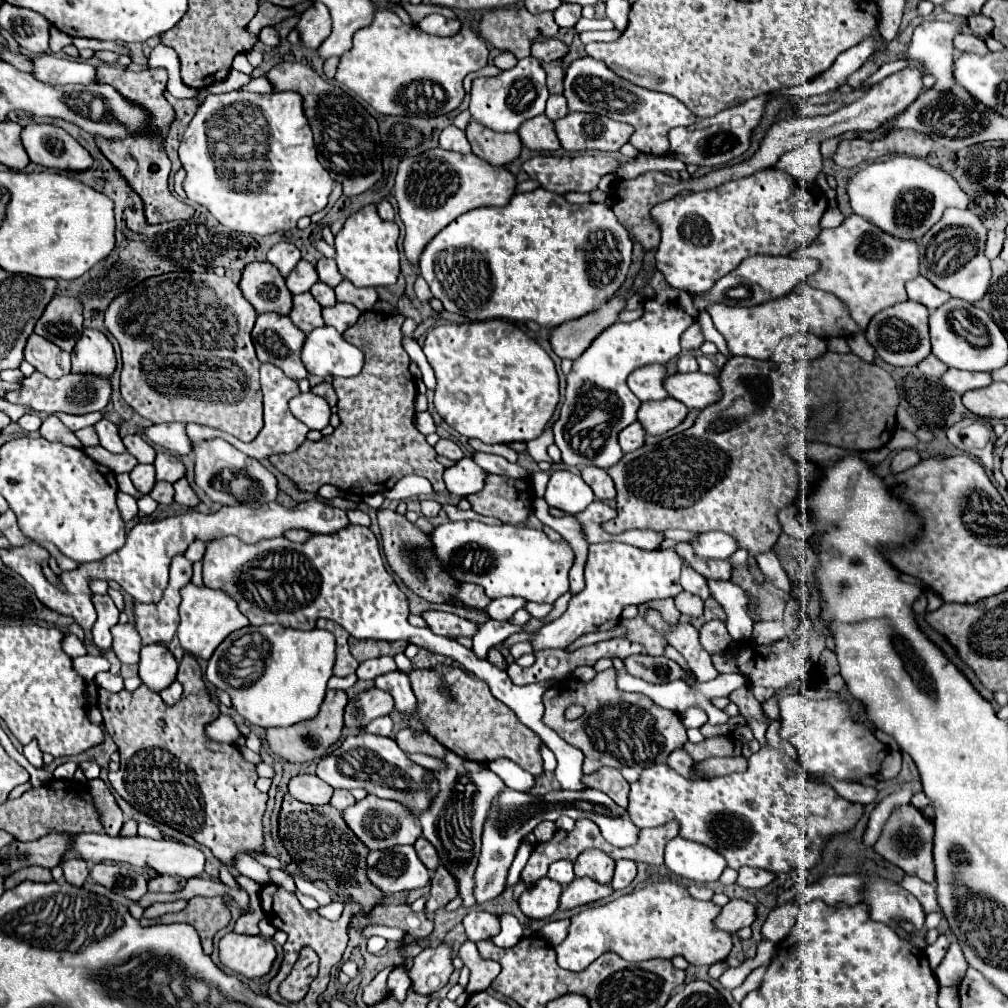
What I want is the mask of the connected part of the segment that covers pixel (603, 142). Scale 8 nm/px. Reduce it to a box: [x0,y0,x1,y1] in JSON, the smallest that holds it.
[554,112,634,152]

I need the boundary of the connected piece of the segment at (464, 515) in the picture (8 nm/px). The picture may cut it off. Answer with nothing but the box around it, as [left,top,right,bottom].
[444,506,499,525]

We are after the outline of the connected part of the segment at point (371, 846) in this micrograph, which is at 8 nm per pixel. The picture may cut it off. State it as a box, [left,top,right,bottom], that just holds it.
[342,796,422,850]

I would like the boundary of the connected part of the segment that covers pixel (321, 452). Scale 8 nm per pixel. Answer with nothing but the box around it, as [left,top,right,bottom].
[268,312,444,494]

